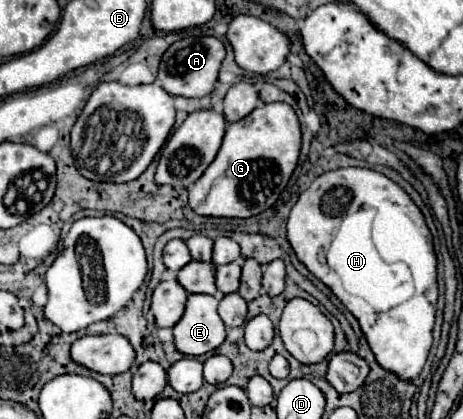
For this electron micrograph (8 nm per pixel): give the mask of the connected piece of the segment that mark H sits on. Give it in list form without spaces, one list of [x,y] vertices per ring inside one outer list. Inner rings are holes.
[[[336,169],[316,177],[298,197],[288,217],[286,237],[306,269],[330,287],[342,305],[358,319],[378,365],[398,375],[402,381],[414,381],[420,375],[432,347],[432,327],[438,299],[436,255],[432,239],[428,241],[422,217],[422,239],[416,241],[416,245],[422,245],[422,255],[412,257],[410,263],[386,263],[372,241],[372,221],[376,215],[372,201],[392,201],[396,209],[418,209],[404,189],[372,169]]]

